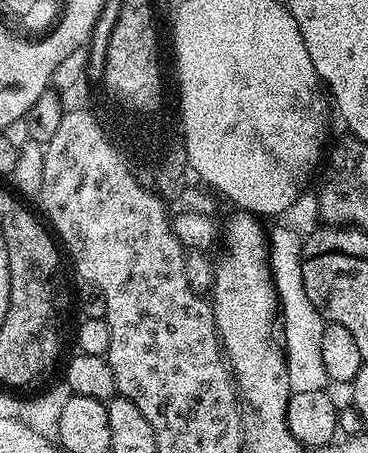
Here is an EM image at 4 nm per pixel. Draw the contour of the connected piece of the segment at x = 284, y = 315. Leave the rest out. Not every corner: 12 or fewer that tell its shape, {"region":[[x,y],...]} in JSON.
{"region":[[270,228],[280,343],[291,393],[331,383],[327,321],[304,290],[303,233]]}

